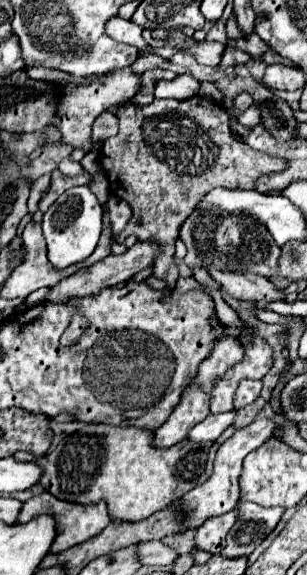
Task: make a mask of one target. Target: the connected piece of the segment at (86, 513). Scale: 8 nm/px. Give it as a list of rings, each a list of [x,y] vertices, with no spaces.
[[[44,492],[44,494],[34,496],[34,498],[30,498],[28,502],[24,502],[22,512],[18,514],[16,524],[30,522],[34,516],[40,516],[40,514],[50,514],[50,516],[54,516],[54,520],[56,520],[56,540],[54,540],[54,544],[50,546],[50,552],[48,552],[48,554],[58,554],[58,552],[62,552],[62,550],[68,550],[68,548],[76,546],[76,544],[82,544],[82,542],[90,540],[92,536],[100,534],[100,532],[110,524],[110,518],[108,518],[108,512],[106,512],[106,504],[104,504],[104,502],[92,504],[92,506],[76,506],[76,504],[62,502],[62,500],[54,498],[50,492]]]

